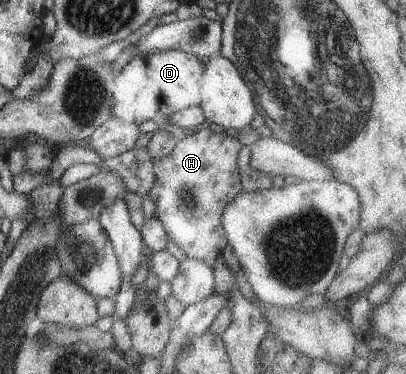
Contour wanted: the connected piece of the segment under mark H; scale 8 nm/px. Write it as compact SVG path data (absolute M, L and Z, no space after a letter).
M204 124L192 134L180 137L164 157L151 160L154 181L143 198L149 200L146 209L162 222L169 241L175 243L188 258L196 258L209 264L220 254L226 243L221 226L221 215L229 201L242 192L242 181L237 166L237 155L241 145L234 133L214 132Z

